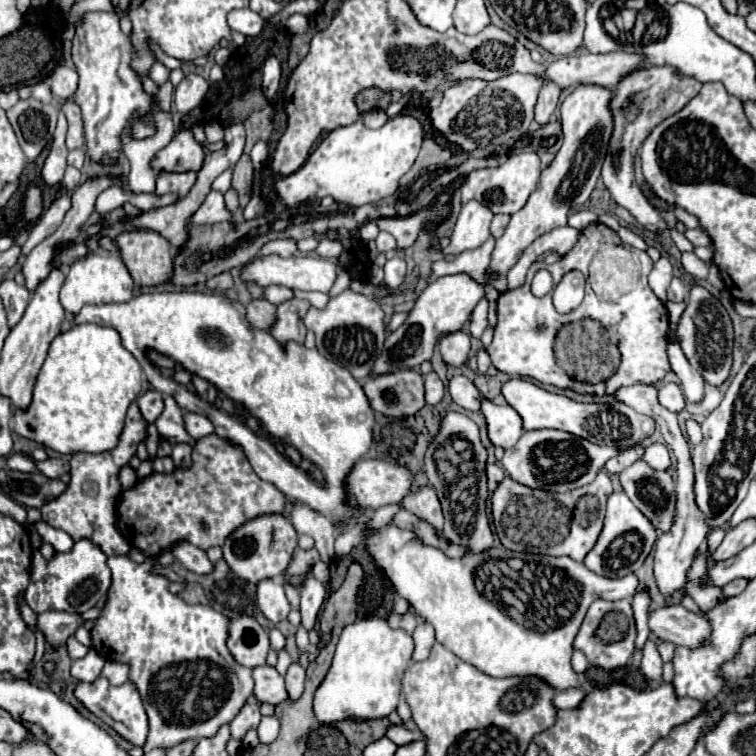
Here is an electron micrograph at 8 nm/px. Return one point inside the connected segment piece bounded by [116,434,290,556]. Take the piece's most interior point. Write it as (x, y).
(203, 504)

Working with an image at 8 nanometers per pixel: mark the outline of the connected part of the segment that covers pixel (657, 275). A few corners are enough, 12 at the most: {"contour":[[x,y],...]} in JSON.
{"contour":[[668,258],[654,262],[650,288],[666,302],[666,290],[672,280]]}

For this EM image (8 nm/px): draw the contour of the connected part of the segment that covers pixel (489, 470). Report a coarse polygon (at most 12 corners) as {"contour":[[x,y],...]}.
{"contour":[[498,464],[486,466],[488,488],[494,492],[506,472]]}

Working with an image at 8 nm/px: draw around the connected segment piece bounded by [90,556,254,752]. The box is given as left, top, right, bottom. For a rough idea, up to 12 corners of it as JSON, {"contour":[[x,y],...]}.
{"contour":[[112,556],[92,628],[130,666],[144,752],[214,736],[252,696],[228,618]]}

